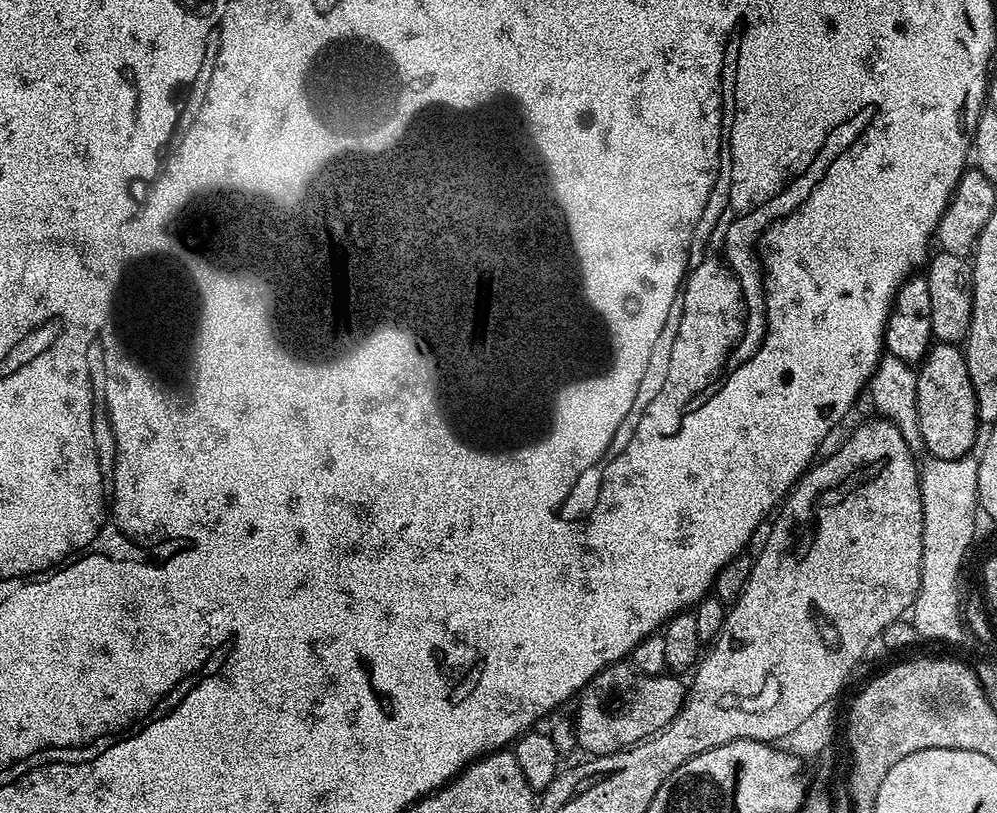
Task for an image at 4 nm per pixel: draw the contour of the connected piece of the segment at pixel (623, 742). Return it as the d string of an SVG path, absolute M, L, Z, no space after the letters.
M621 662L611 664L609 668L603 668L596 677L591 680L579 693L580 705L574 708L577 745L583 747L593 757L609 756L615 752L623 752L624 749L640 744L652 736L657 736L674 717L679 714L684 705L686 684L679 675L661 674L659 676L647 676L636 671L631 663Z

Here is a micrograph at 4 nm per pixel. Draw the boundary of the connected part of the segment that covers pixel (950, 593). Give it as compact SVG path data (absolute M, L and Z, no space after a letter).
M969 454L956 460L940 460L929 455L928 461L919 465L920 497L924 529L922 530L922 574L919 592L910 610L910 622L921 639L945 640L956 644L966 632L962 619L962 595L956 583L960 580L960 567L964 555L972 544L978 517L978 466L979 459Z

